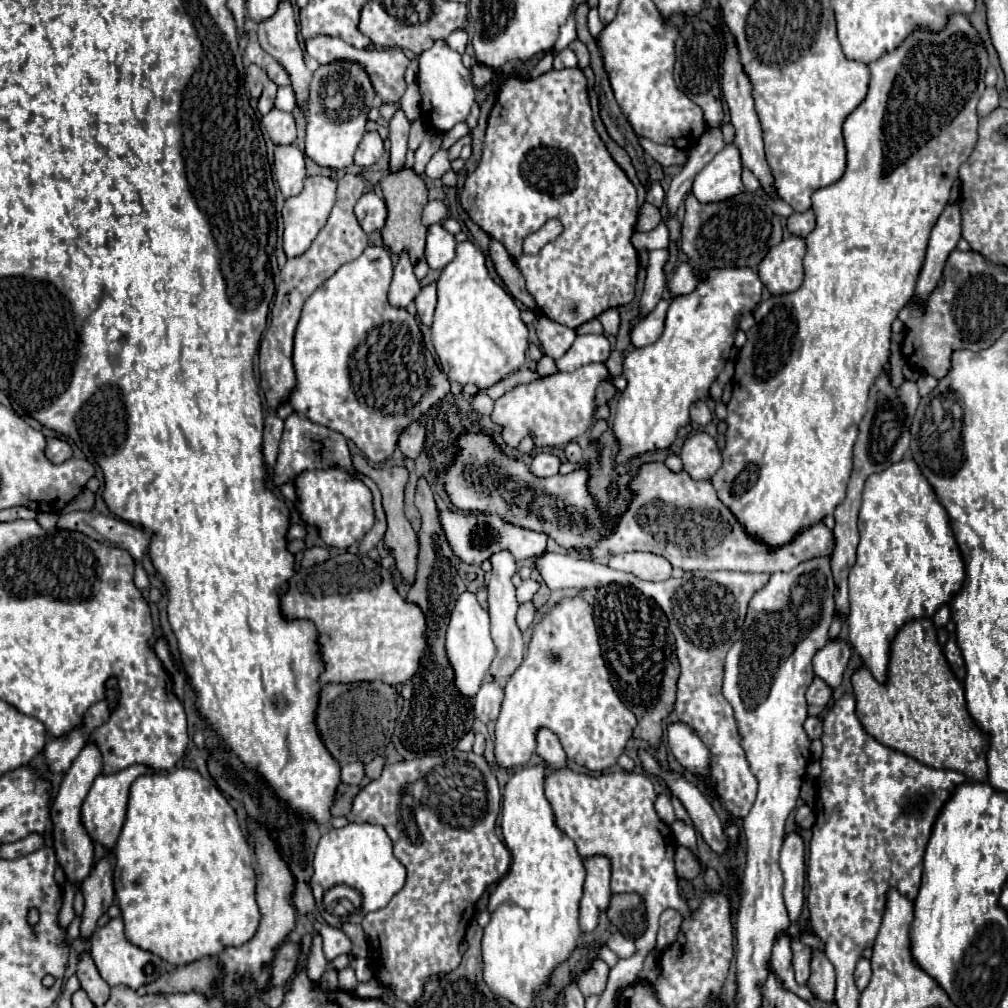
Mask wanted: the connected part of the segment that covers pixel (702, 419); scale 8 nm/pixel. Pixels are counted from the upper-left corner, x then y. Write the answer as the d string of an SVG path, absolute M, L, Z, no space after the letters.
M698 401L696 405L692 405L690 417L698 425L708 425L712 421L712 413L710 413L710 409L708 409L708 405L704 401Z

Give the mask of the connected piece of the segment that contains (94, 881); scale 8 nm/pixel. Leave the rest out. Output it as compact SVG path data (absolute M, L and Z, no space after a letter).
M108 857L98 861L88 879L82 883L82 895L84 895L84 913L82 913L80 937L90 939L92 933L96 931L96 921L110 909L114 901L112 869Z

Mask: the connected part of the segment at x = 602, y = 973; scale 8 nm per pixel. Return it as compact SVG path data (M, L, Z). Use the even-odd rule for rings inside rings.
M596 959L592 963L592 967L588 971L584 971L578 979L578 987L582 991L584 997L590 997L590 995L602 995L604 989L606 989L606 981L608 981L608 973L610 973L610 967L602 961L602 959Z

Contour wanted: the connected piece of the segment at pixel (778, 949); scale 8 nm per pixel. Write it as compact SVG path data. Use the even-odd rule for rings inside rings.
M778 937L774 951L772 951L772 961L770 961L772 973L776 973L776 977L782 981L782 987L786 991L796 993L798 997L802 997L804 1001L812 999L812 993L808 987L798 985L794 981L794 969L792 969L792 951L790 951L790 937Z

